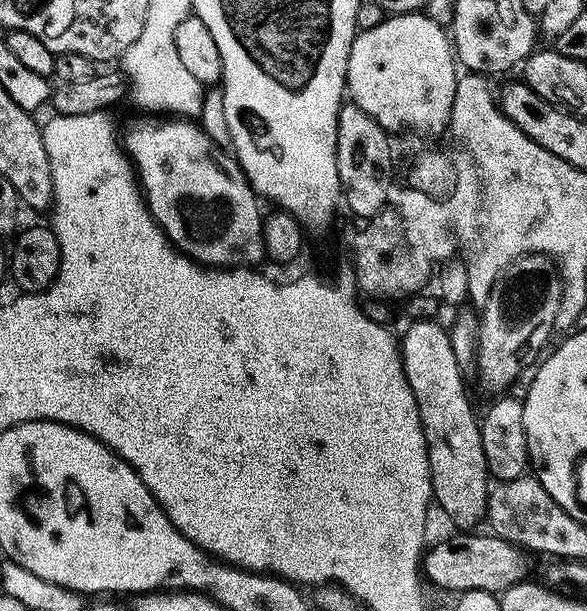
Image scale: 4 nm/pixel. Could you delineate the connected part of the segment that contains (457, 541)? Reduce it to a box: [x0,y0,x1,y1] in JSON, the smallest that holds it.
[422,535,529,595]

